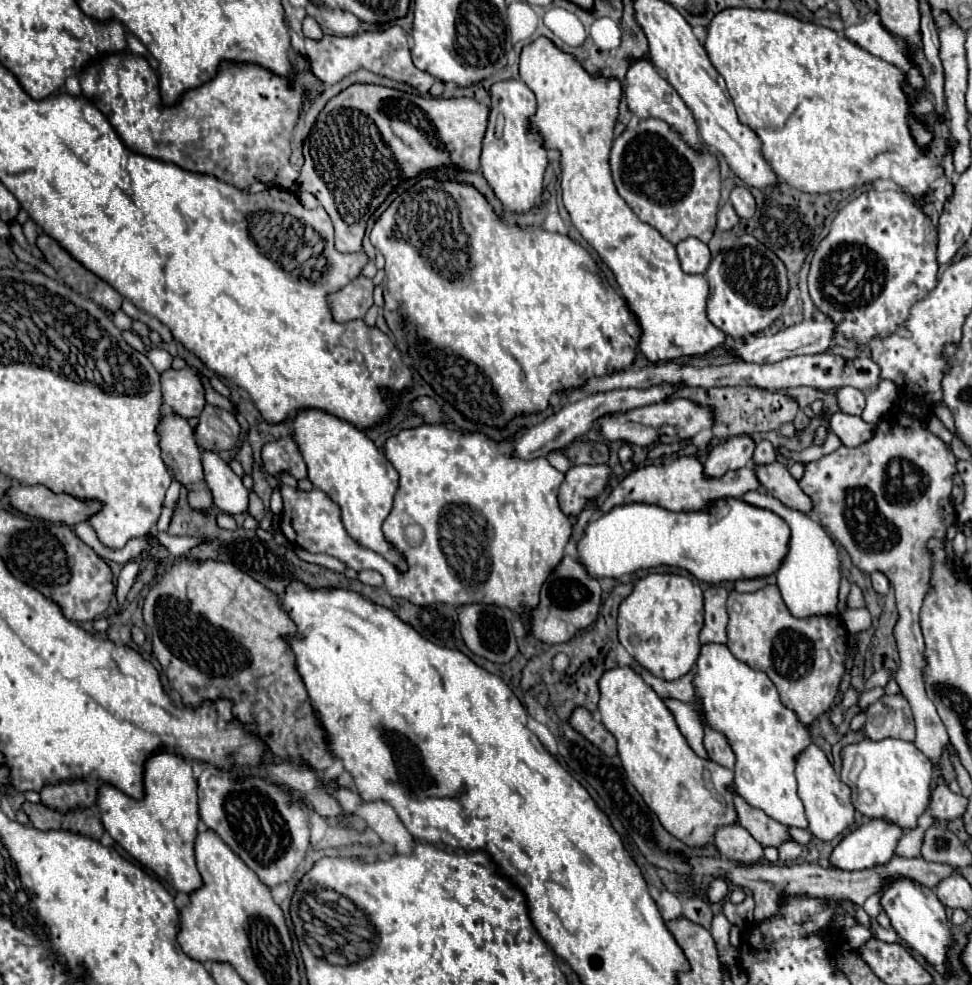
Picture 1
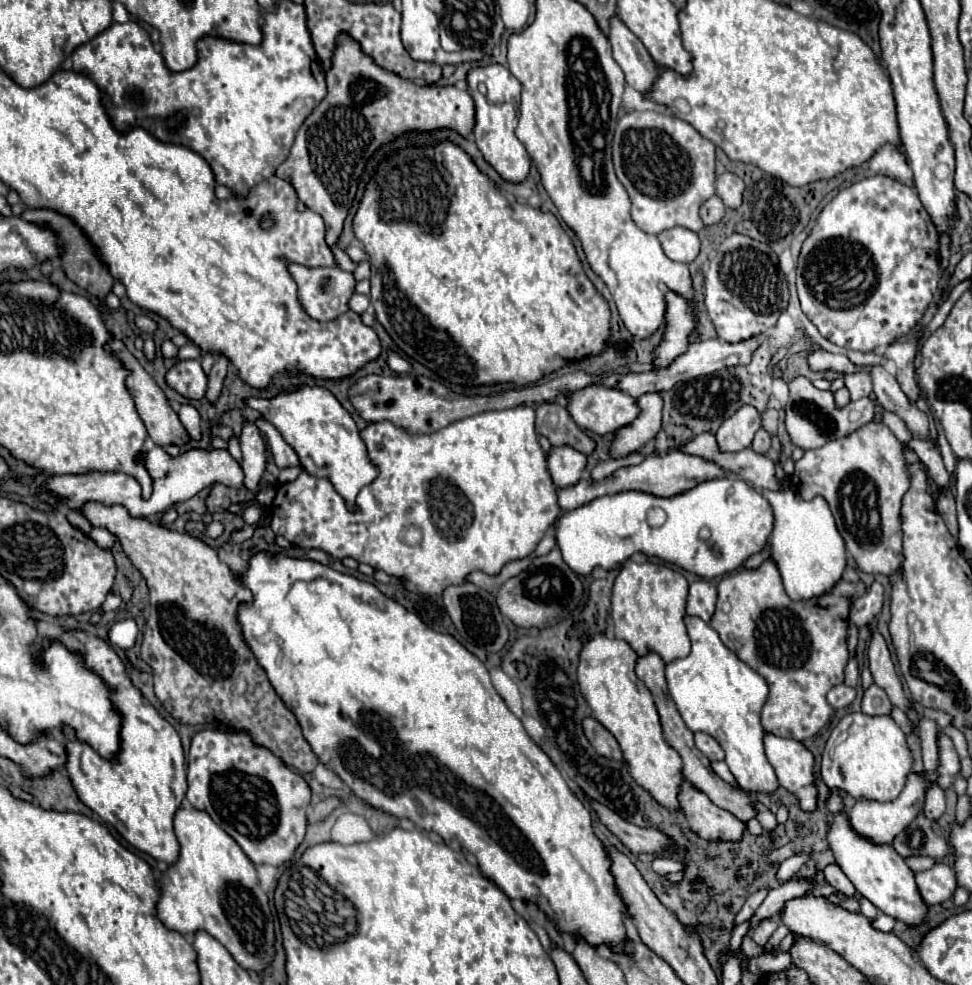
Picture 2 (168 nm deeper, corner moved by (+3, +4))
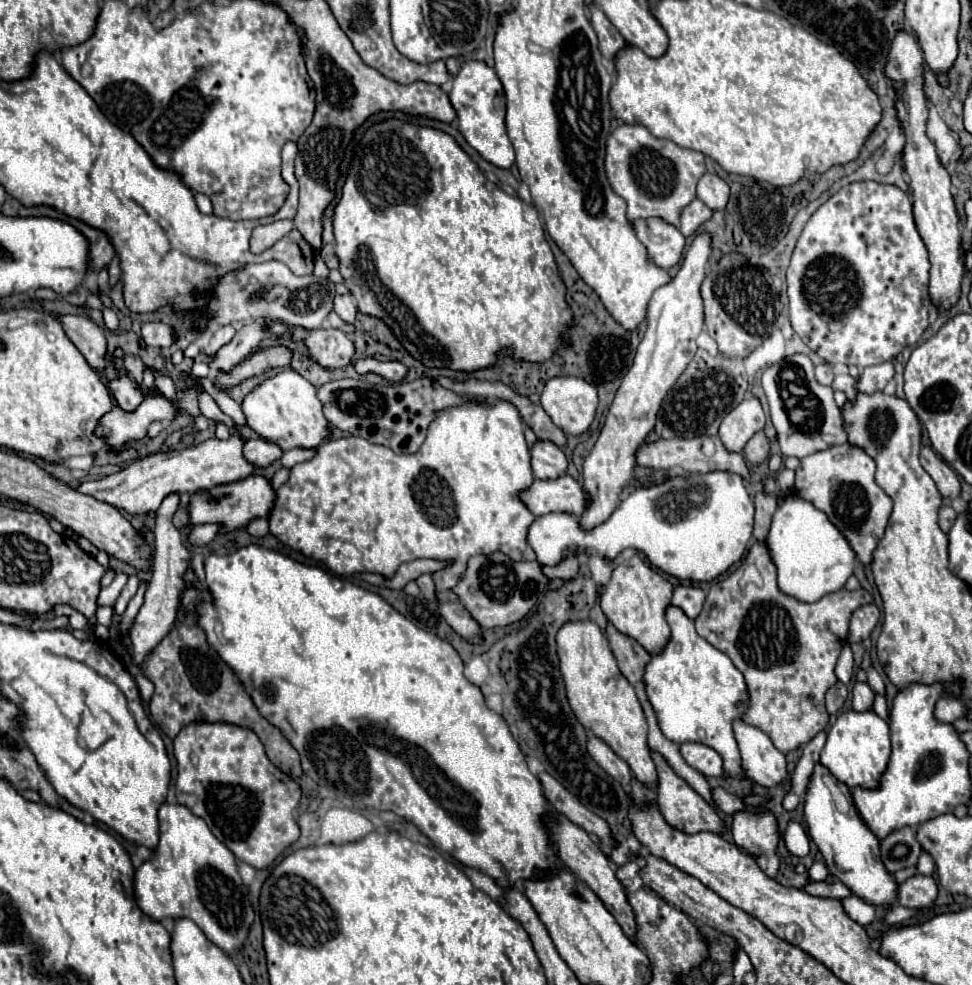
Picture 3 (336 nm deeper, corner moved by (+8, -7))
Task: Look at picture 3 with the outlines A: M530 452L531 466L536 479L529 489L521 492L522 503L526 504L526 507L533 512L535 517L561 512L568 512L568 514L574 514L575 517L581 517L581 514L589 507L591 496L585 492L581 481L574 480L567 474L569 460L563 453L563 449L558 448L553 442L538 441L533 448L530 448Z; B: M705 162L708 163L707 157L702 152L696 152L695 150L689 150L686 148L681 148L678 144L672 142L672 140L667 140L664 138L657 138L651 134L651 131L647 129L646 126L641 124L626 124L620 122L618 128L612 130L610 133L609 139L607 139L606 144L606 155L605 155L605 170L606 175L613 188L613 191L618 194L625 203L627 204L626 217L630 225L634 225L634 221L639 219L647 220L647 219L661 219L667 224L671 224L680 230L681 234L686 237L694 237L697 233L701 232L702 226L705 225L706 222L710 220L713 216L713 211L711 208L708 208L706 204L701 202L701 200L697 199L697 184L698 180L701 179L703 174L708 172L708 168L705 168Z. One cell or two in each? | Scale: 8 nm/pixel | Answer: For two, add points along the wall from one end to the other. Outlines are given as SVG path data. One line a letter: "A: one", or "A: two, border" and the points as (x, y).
A: two, border (566, 474), (564, 473), (554, 479), (536, 479)
B: two, border (696, 199), (693, 199), (682, 210), (679, 228)

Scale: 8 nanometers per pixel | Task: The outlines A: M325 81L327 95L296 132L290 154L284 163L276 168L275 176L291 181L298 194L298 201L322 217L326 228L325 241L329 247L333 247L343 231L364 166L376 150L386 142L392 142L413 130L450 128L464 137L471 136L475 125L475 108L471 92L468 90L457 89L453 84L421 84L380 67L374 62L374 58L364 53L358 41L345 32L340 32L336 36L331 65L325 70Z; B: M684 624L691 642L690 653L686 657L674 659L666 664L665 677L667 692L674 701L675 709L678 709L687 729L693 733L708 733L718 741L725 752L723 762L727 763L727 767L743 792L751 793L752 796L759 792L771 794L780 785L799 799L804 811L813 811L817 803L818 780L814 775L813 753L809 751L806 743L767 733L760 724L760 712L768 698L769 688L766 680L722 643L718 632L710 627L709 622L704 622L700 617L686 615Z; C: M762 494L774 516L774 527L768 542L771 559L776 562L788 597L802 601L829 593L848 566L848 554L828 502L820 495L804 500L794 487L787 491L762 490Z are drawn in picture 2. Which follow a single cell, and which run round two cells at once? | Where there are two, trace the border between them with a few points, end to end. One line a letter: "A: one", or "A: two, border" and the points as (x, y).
A: one
B: two, border (765, 732), (762, 738), (763, 750), (779, 784)
C: one

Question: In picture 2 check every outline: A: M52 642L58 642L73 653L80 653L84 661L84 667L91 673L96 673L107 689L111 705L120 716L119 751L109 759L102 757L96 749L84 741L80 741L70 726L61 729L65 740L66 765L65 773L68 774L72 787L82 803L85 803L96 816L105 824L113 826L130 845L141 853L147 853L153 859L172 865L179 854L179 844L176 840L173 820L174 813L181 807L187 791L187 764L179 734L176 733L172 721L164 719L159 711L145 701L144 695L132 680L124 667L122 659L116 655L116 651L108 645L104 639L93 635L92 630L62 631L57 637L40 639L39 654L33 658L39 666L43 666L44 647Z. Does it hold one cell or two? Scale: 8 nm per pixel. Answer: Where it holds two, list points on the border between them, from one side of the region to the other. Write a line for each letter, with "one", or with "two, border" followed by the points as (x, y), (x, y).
A: one

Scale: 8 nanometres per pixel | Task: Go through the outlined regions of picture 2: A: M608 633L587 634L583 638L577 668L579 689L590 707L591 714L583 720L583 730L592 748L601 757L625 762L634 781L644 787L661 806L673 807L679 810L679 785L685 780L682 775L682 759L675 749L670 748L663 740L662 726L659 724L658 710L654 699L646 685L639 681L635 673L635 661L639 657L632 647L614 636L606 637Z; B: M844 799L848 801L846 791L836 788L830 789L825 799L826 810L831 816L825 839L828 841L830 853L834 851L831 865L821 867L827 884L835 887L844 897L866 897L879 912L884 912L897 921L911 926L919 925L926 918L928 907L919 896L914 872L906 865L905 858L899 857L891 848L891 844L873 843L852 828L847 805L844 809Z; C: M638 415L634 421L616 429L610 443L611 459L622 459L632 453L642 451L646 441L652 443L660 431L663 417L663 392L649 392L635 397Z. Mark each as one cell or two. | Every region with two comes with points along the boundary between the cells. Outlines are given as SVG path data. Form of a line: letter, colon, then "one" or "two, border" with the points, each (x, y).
A: two, border (590, 715), (615, 738), (625, 761)
B: two, border (832, 861), (850, 881), (857, 894)
C: one

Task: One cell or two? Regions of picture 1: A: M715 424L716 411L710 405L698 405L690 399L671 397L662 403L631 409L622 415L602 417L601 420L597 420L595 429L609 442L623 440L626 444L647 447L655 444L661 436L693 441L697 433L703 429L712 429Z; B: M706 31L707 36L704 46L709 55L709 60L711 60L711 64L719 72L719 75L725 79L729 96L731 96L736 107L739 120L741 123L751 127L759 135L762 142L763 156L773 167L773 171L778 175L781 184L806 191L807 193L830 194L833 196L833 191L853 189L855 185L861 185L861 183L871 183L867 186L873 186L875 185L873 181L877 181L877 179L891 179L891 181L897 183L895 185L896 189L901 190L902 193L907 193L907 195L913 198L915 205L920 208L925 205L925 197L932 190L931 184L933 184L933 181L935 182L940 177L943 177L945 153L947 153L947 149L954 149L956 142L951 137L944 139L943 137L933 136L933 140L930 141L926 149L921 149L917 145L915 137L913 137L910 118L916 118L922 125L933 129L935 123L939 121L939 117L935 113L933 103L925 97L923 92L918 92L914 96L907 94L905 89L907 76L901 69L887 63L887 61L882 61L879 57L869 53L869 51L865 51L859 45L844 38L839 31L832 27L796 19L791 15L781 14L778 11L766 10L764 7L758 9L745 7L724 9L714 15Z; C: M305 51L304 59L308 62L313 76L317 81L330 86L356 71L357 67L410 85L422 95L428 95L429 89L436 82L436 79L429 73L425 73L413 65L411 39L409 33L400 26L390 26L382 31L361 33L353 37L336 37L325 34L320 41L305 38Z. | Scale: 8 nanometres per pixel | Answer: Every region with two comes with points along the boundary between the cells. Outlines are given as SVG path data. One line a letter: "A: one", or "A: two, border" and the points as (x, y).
A: one
B: one
C: one

